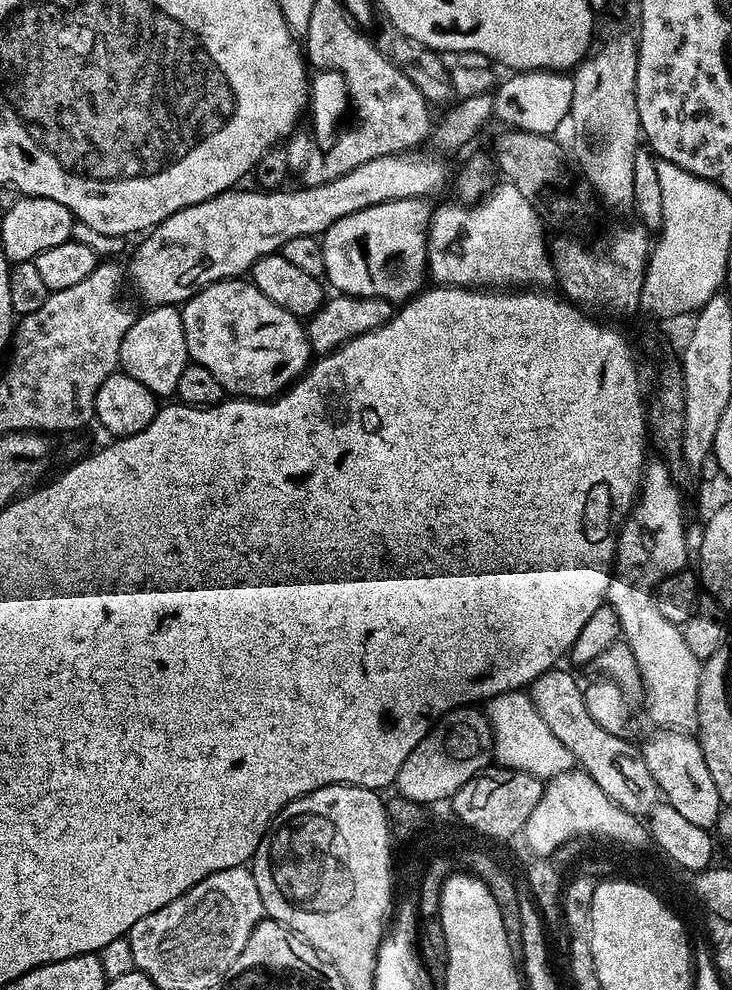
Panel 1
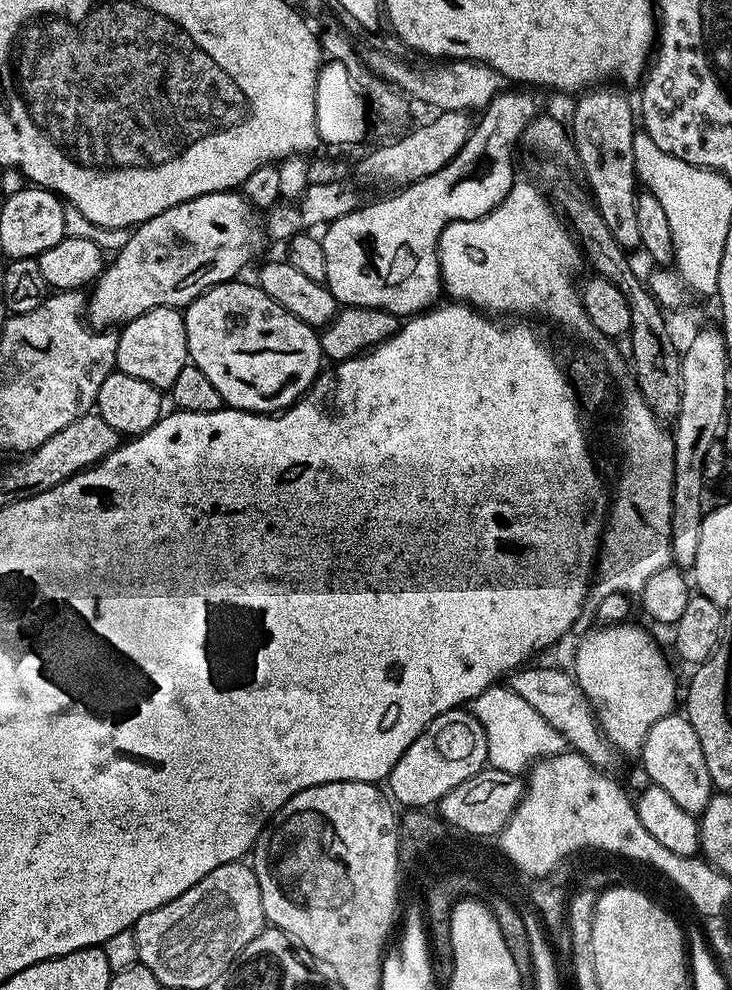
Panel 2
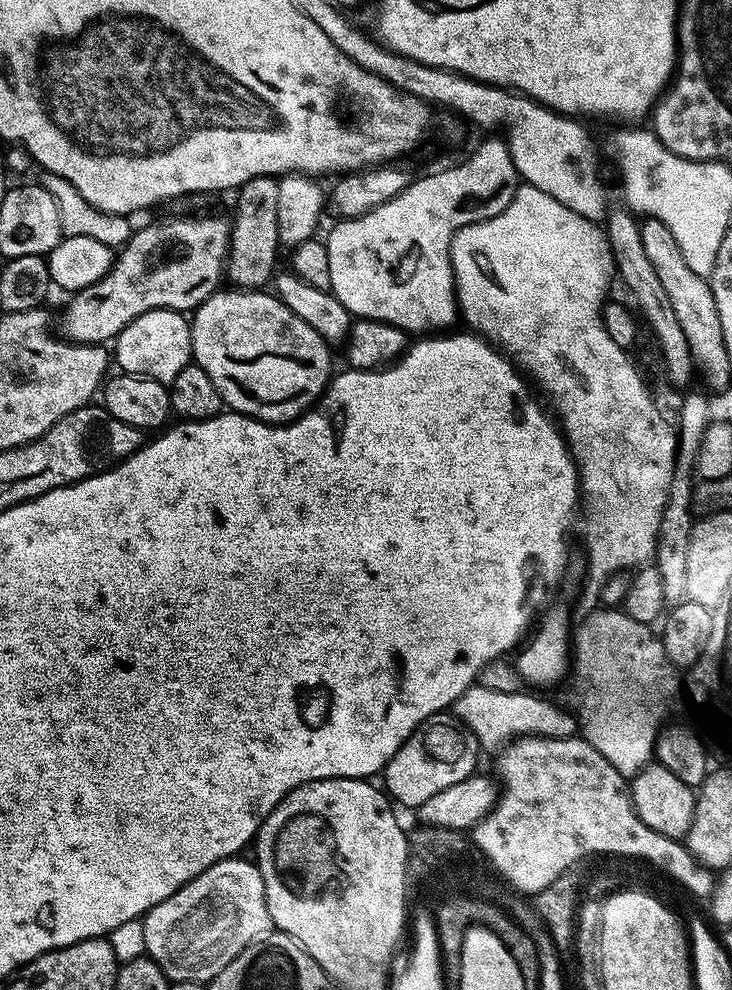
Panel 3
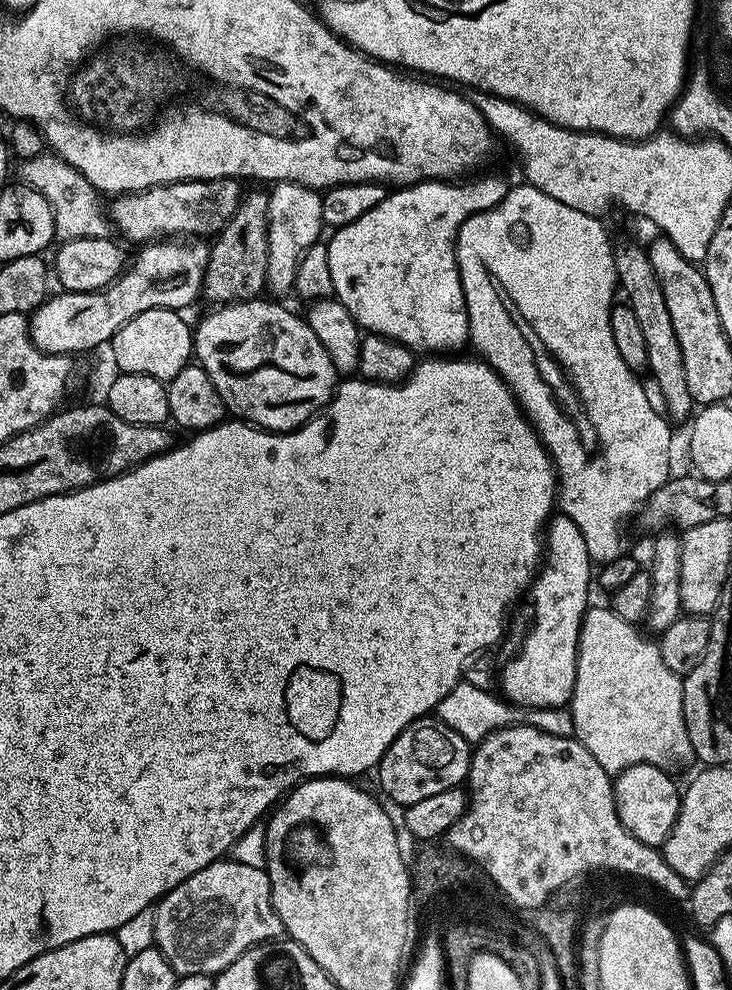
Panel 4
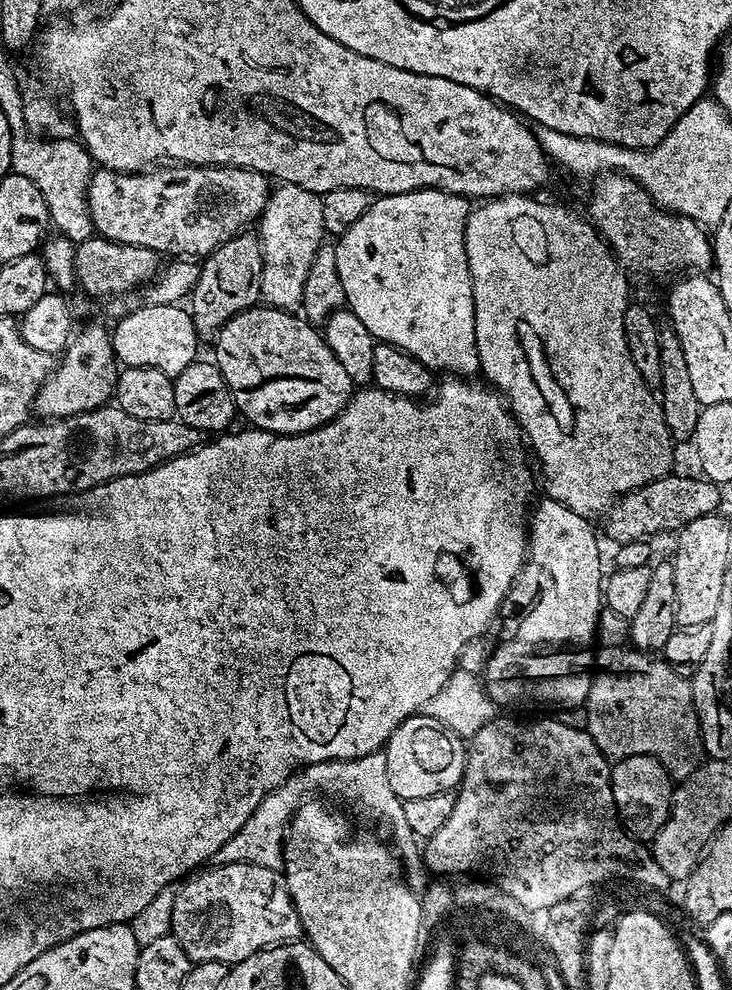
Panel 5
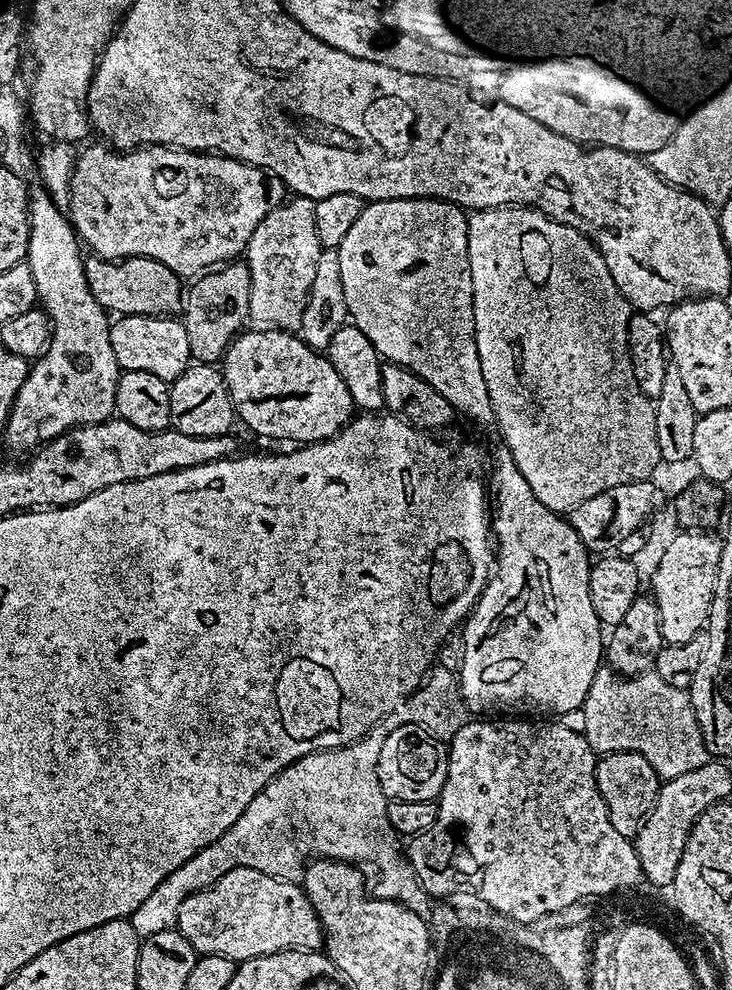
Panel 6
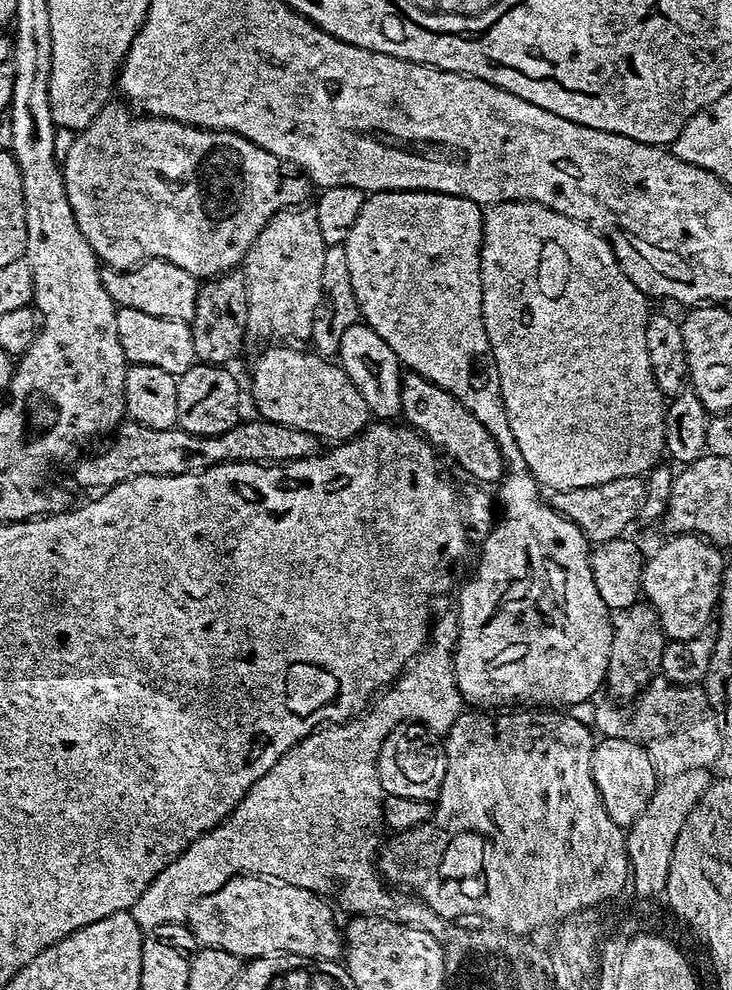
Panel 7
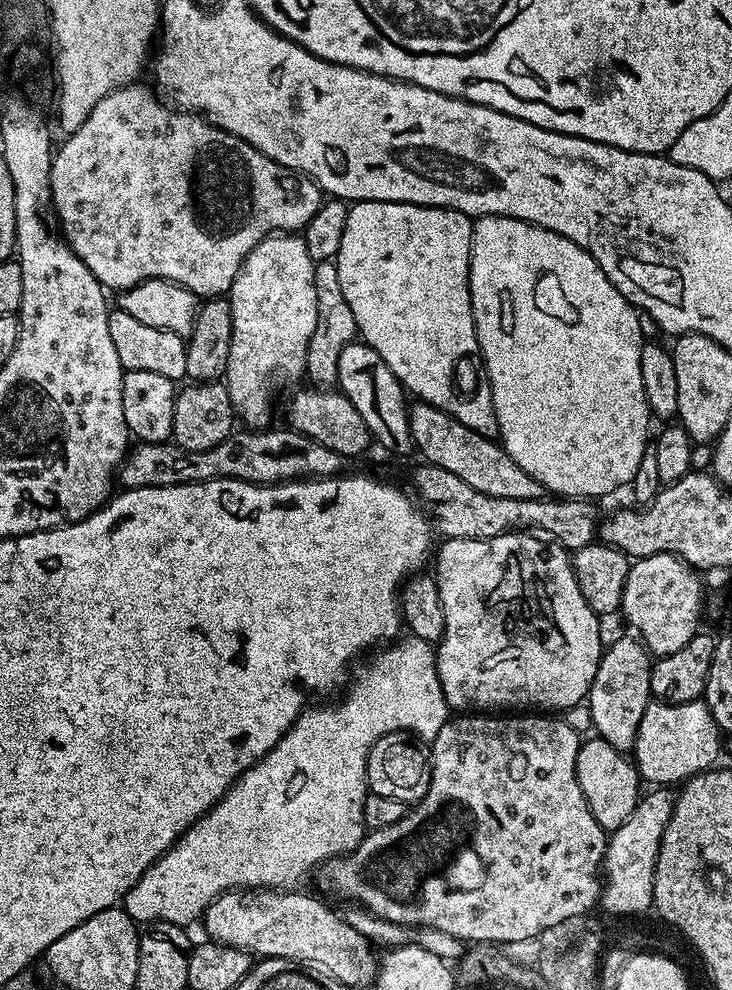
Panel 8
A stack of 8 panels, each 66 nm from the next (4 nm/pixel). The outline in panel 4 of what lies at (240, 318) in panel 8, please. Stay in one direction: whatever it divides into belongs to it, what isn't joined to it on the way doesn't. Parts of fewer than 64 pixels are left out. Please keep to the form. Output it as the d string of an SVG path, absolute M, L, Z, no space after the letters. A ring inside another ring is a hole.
M282 180L271 185L268 192L268 257L266 258L266 278L268 279L266 288L272 292L291 293L296 287L296 275L298 266L310 250L321 239L320 228L325 227L322 218L321 193L314 188L307 188L305 184L296 184L292 180Z

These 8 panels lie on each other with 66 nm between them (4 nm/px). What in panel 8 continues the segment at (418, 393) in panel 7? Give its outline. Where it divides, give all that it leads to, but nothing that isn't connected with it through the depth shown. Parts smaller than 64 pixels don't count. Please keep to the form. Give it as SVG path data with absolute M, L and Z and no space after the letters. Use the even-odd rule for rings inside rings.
M412 403L406 408L408 428L412 431L415 451L420 451L427 463L442 470L450 470L450 474L454 474L454 478L462 478L466 486L474 486L474 490L490 494L494 498L538 500L545 495L544 485L538 483L530 474L526 474L522 466L515 464L495 439L470 430L470 426L462 426L462 422L432 404Z

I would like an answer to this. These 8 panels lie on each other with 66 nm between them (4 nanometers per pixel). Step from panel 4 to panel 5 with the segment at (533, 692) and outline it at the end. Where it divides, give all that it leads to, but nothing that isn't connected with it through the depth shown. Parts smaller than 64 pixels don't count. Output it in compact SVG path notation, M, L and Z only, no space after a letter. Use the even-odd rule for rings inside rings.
M541 498L536 504L536 509L531 509L530 515L526 520L526 555L520 572L516 575L515 587L517 589L524 588L524 592L528 596L532 596L532 605L528 608L528 613L520 620L520 625L516 628L516 633L509 638L505 644L496 644L492 649L492 655L484 663L484 671L482 673L482 685L488 697L491 698L497 706L504 704L525 704L528 708L553 708L553 713L562 714L567 708L578 709L585 703L588 694L589 681L584 678L584 667L588 664L587 648L591 646L592 639L596 636L596 619L602 613L602 572L600 576L600 544L596 541L596 532L591 528L589 521L585 517L574 514L574 510L570 510L566 506L562 506L562 502Z

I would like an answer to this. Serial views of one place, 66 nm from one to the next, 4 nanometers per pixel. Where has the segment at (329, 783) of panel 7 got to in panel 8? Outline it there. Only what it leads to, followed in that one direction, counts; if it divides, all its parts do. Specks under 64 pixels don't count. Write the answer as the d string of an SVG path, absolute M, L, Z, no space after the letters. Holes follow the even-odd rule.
M408 634L380 651L365 666L364 673L351 681L352 689L350 684L341 704L333 708L309 707L301 712L286 735L253 768L236 777L224 799L213 804L202 819L192 823L180 839L152 863L122 901L124 911L133 920L188 926L191 920L199 921L205 908L223 892L280 890L295 885L292 884L295 880L319 869L325 860L353 852L364 841L364 798L370 792L365 773L374 742L391 732L411 732L430 742L450 718L436 670L436 653L429 641Z

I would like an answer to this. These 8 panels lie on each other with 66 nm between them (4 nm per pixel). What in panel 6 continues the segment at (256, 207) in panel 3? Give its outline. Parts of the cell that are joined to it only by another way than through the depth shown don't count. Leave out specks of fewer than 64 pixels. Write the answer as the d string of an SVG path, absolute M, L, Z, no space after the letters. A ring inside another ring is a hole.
M243 259L225 262L195 277L187 285L182 300L182 323L186 330L186 342L190 342L190 354L197 364L215 365L223 361L226 350L249 323L250 270Z

